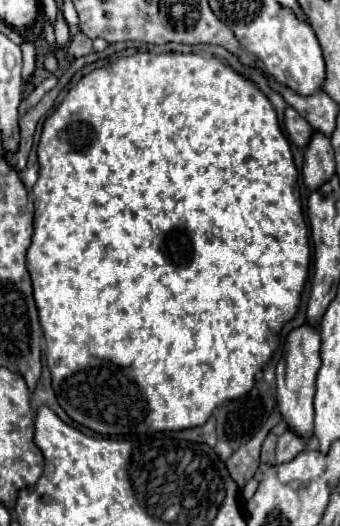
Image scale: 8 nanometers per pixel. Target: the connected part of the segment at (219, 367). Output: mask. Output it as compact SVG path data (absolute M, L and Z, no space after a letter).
M138 52L134 56L118 58L116 62L108 64L108 66L96 68L94 72L82 76L80 82L74 88L70 88L64 102L44 122L44 130L42 130L42 138L40 138L40 146L38 146L38 162L40 162L38 182L30 191L34 206L34 236L32 236L32 244L26 252L26 262L28 262L30 276L32 276L40 326L42 326L44 340L46 340L46 364L48 364L48 370L52 374L52 388L54 388L56 400L62 406L62 410L74 422L78 422L78 424L82 424L82 426L98 432L98 434L104 434L104 436L132 436L132 434L148 434L150 428L152 428L152 432L166 432L166 430L186 430L186 428L202 426L210 418L210 414L216 406L220 406L226 400L236 400L238 396L244 396L246 392L250 392L250 388L254 386L256 372L262 370L262 366L270 360L270 356L274 354L274 350L278 346L276 334L297 313L298 304L300 304L300 292L302 292L304 282L309 277L311 263L309 228L307 222L304 222L299 186L296 180L299 172L294 164L291 144L289 140L284 138L284 134L278 126L278 118L276 118L276 112L274 112L270 100L258 88L254 88L240 74L236 74L234 70L224 66L214 56L178 54L178 52L170 52L170 54Z

